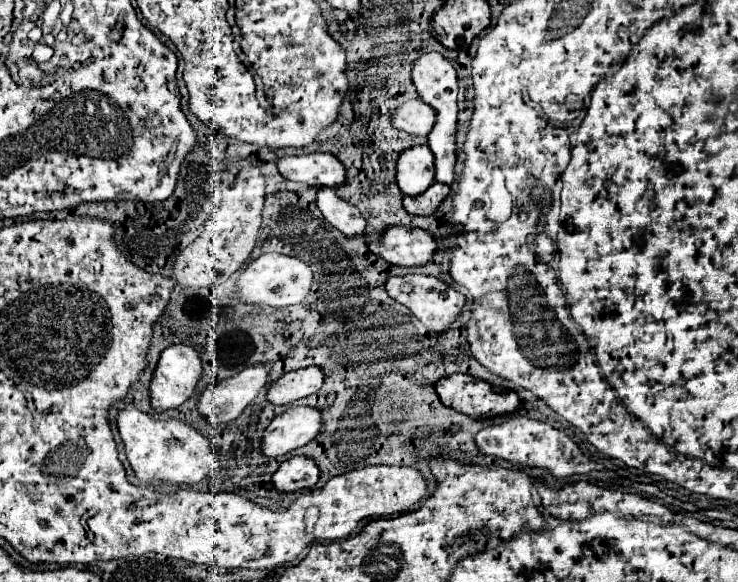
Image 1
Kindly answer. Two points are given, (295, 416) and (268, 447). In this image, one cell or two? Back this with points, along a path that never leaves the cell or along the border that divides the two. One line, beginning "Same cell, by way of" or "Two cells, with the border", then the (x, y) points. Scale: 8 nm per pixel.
Same cell, by way of (280, 441)

